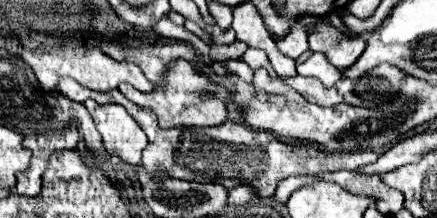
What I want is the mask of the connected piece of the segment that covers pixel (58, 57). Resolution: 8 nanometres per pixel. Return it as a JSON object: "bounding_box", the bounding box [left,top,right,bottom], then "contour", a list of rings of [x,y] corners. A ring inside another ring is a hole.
{"bounding_box":[18,47,154,95],"contour":[[[22,47],[18,51],[18,57],[22,57],[34,69],[36,79],[38,79],[42,91],[52,93],[52,95],[58,95],[58,81],[60,81],[60,77],[72,77],[80,85],[84,85],[88,89],[94,89],[98,93],[108,93],[108,91],[116,89],[122,81],[128,81],[130,85],[134,85],[136,89],[144,91],[144,93],[152,91],[152,87],[154,87],[144,77],[140,67],[136,67],[134,63],[114,61],[112,57],[102,53],[98,47],[94,47],[94,49],[84,49],[84,47],[48,47],[48,49],[38,47],[38,49],[26,49],[26,47]]]}

